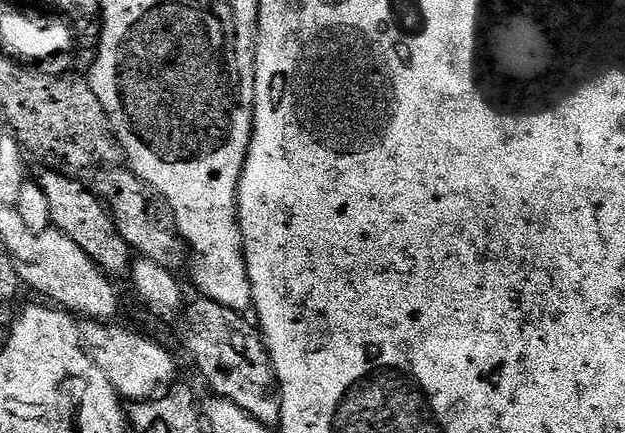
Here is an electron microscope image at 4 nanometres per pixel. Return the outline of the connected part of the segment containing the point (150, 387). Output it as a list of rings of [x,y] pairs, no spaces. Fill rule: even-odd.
[[[84,319],[79,330],[79,340],[83,351],[109,378],[115,391],[127,402],[150,402],[162,397],[176,383],[175,360],[167,348],[162,348],[155,340],[142,336],[139,332],[129,332],[125,328],[114,328],[111,322]]]

